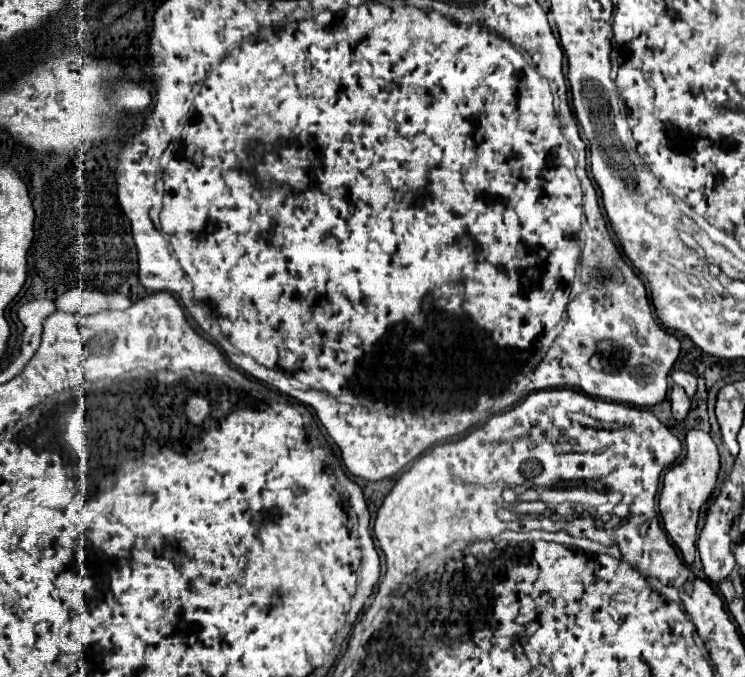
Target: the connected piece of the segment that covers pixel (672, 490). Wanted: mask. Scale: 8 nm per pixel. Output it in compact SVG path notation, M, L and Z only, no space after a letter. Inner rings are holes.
M690 430L686 436L686 458L676 462L664 476L664 486L660 494L660 514L664 518L664 528L672 542L680 548L686 564L692 564L696 558L696 536L698 536L698 520L704 512L710 496L716 490L720 470L718 448L706 432Z

